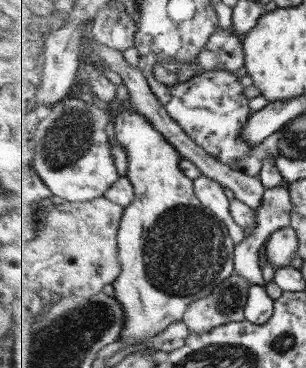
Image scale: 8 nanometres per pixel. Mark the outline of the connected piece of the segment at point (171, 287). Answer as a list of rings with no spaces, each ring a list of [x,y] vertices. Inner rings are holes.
[[[129,104],[129,108],[121,109],[118,115],[114,119],[115,133],[117,141],[123,146],[125,153],[127,154],[127,173],[126,176],[131,180],[135,190],[135,199],[133,203],[124,208],[122,223],[120,224],[120,231],[118,234],[119,242],[119,257],[122,260],[122,272],[119,274],[117,280],[114,281],[113,287],[115,290],[114,295],[118,297],[119,302],[123,304],[123,309],[126,310],[126,328],[123,329],[122,337],[119,339],[123,343],[123,347],[127,345],[142,345],[147,339],[159,335],[165,327],[169,327],[171,323],[178,321],[184,321],[184,315],[189,307],[189,304],[194,301],[205,298],[205,296],[211,295],[211,292],[215,291],[215,288],[223,283],[223,280],[231,277],[234,273],[234,255],[236,252],[235,242],[231,239],[231,235],[228,226],[216,215],[214,211],[211,211],[207,206],[203,205],[203,202],[196,196],[194,191],[194,179],[187,177],[187,174],[181,169],[181,163],[184,157],[176,149],[171,141],[161,134],[153,125],[151,121],[148,121],[147,117],[144,117],[137,109],[132,108]]]

